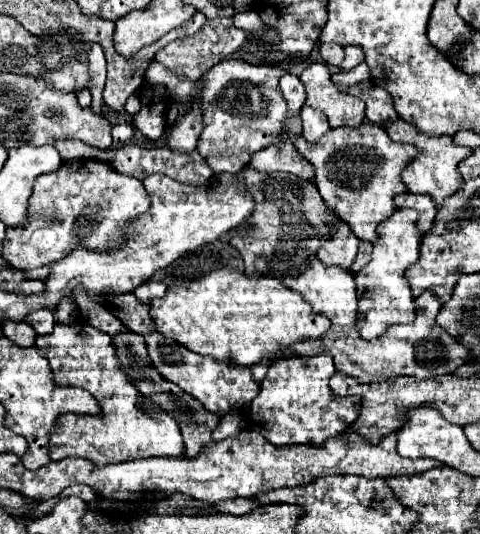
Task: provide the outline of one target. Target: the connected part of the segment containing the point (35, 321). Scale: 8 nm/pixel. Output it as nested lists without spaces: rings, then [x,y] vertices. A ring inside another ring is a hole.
[[[39,309],[35,311],[33,315],[27,317],[27,323],[39,333],[39,335],[47,335],[53,331],[53,325],[55,325],[55,317],[53,317],[53,311],[45,311],[45,309]]]

